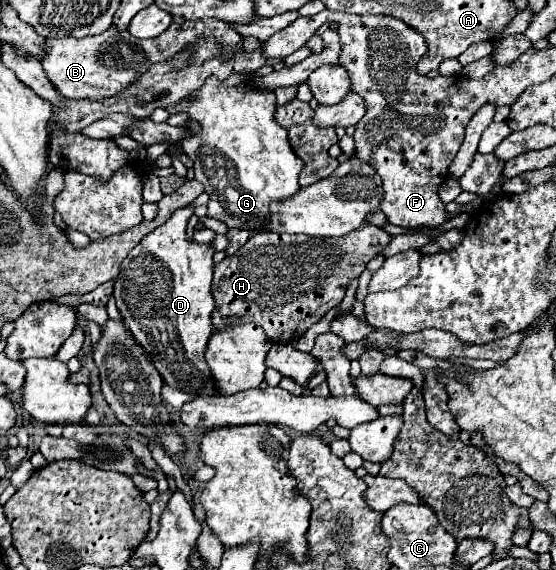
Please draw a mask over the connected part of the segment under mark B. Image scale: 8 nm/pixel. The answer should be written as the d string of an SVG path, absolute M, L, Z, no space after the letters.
M175 17L165 33L153 39L137 39L129 31L119 33L115 27L107 29L101 35L91 35L83 39L75 37L61 37L61 39L45 39L47 57L43 59L43 69L47 71L47 77L51 77L51 83L63 93L67 99L93 99L103 101L117 93L121 93L127 85L133 85L139 81L143 73L149 71L151 65L163 63L173 59L181 49L185 49L193 39L201 37L215 37L221 45L219 59L225 63L239 55L241 51L241 35L235 31L231 23L219 21L219 19L199 19L199 21L187 21L183 17Z

